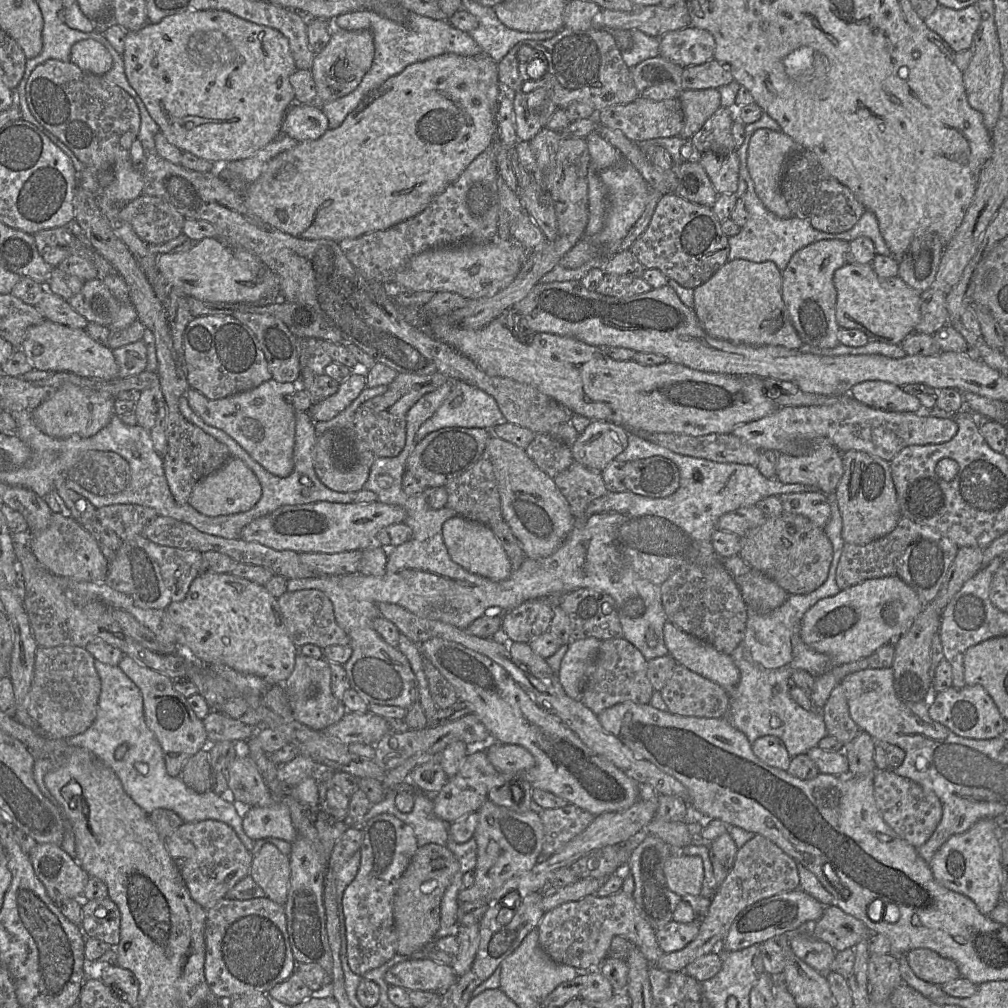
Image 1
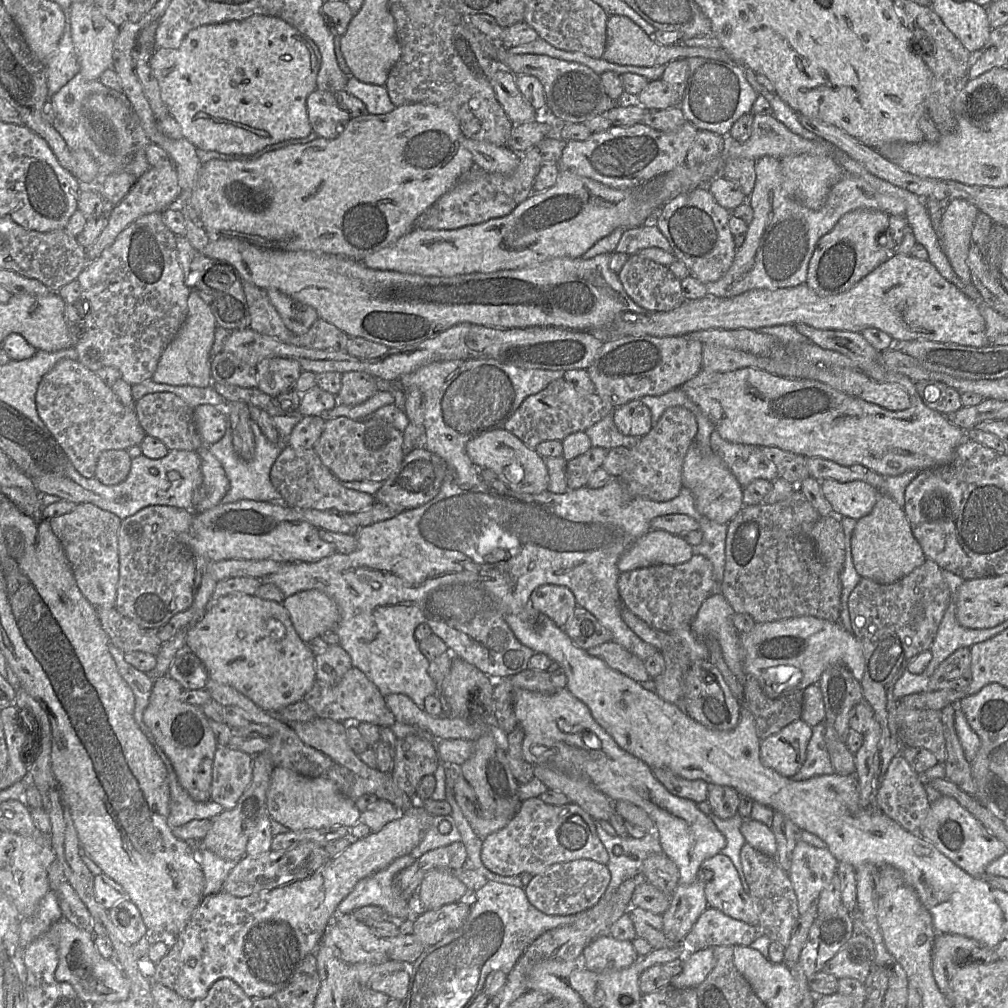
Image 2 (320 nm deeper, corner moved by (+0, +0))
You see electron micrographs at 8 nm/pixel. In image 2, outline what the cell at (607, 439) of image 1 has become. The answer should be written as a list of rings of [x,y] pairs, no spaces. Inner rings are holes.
[[[640,400],[615,408],[613,418],[619,432],[626,436],[643,437],[652,429],[651,412]]]

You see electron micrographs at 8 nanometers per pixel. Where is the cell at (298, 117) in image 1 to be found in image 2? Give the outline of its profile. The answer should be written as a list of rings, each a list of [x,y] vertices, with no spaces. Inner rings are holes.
[[[315,90],[306,99],[308,119],[318,137],[338,137],[351,120],[351,115],[342,109],[331,92]]]

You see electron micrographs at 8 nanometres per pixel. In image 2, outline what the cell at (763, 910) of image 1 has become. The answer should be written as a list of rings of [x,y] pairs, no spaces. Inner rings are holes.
[[[704,948],[688,953],[683,958],[683,969],[670,979],[670,985],[678,989],[697,988],[715,966],[716,959],[713,948]]]

